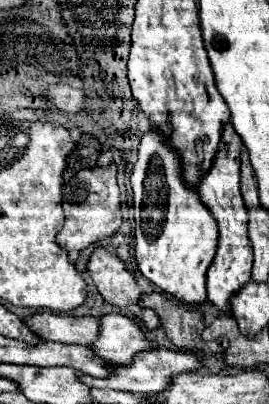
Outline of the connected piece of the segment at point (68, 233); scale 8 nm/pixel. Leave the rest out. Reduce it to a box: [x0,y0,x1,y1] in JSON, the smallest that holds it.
[57,165,121,251]

